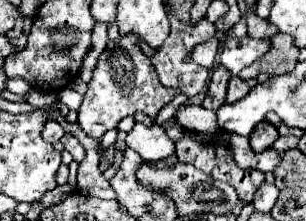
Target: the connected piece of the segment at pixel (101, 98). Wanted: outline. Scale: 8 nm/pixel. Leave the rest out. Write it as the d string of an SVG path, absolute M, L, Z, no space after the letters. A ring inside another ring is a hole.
M115 22L108 27L108 35L109 40L112 41L108 41L104 53L98 59L92 81L88 83L88 91L86 91L80 111L78 111L78 123L80 123L82 131L94 139L100 139L106 131L116 129L116 125L124 117L134 115L138 111L146 113L154 119L158 115L158 111L176 97L176 89L166 89L156 79L156 71L154 71L150 59L140 51L136 35L120 37ZM130 77L134 79L132 89L130 89Z

